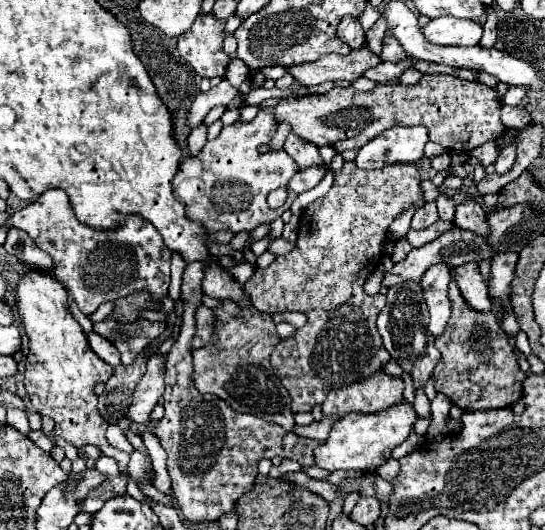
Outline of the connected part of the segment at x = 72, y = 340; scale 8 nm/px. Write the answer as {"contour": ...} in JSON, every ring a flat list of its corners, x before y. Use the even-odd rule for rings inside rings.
{"contour":[[28,270,28,274,22,278,22,282,16,288,16,304,18,304,18,314,22,318,22,326,26,328,28,338,30,338,30,354,26,358,24,384,26,384,32,410,42,416,52,418,56,426,54,428,56,436,66,438,72,446,82,448,86,444,94,444,106,456,116,458,120,474,128,478,126,492,146,504,150,498,146,498,136,488,128,472,130,456,108,444,104,436,108,422,100,416,96,408,98,396,94,388,100,382,108,382,108,378,114,374,114,368,106,364,104,360,100,360,88,346,82,326,70,314,68,292,50,274,42,274,40,270]]}

